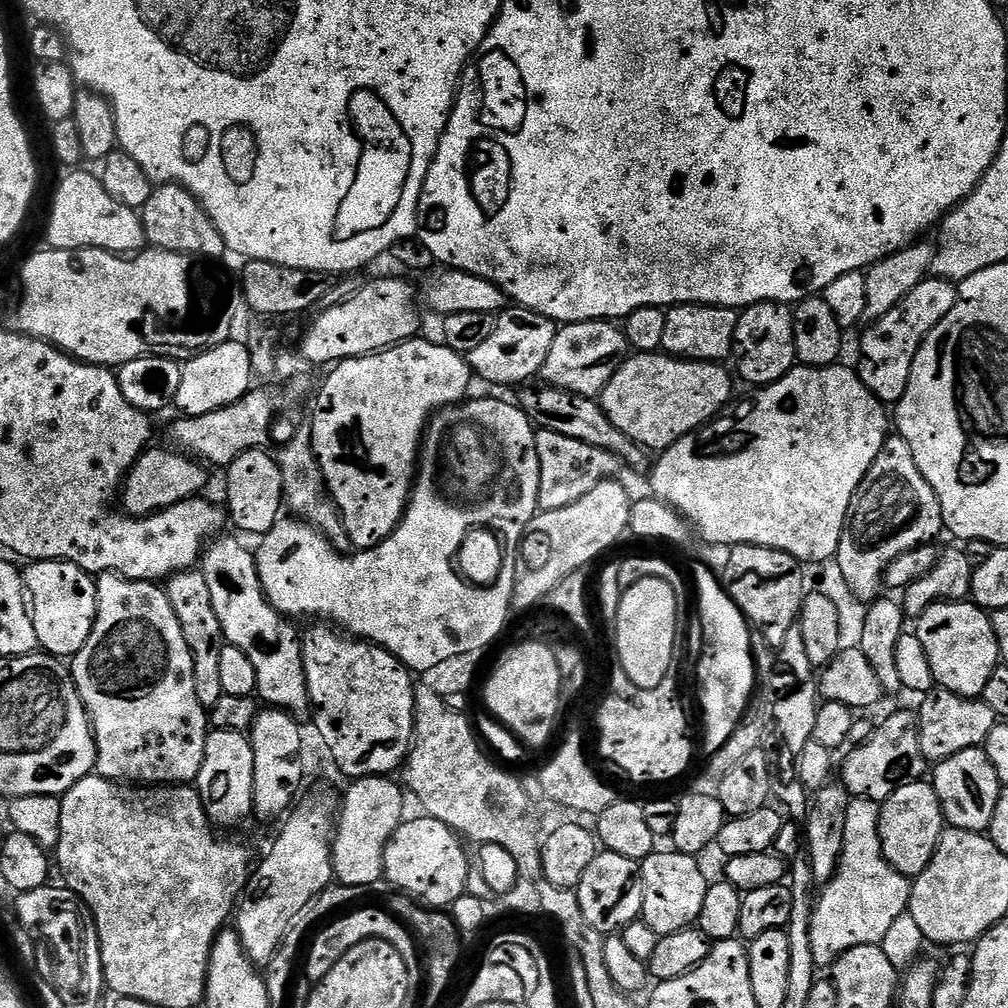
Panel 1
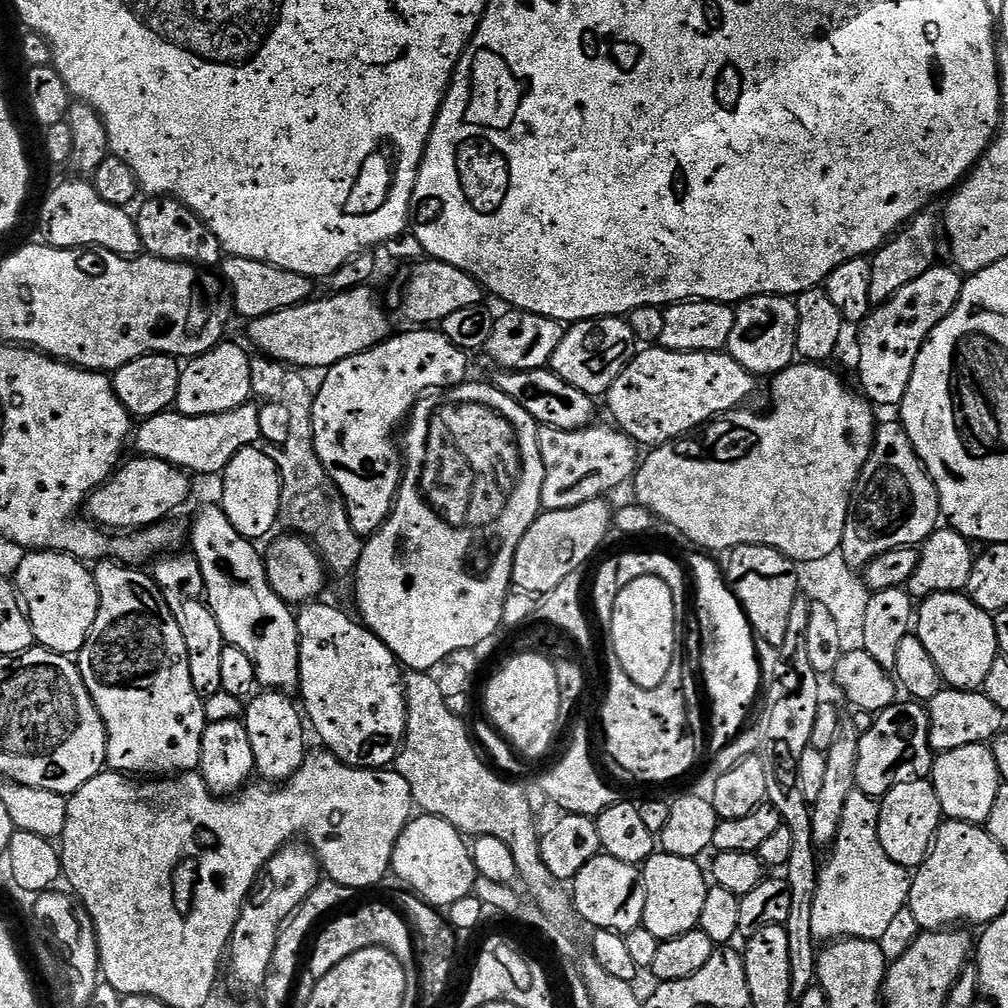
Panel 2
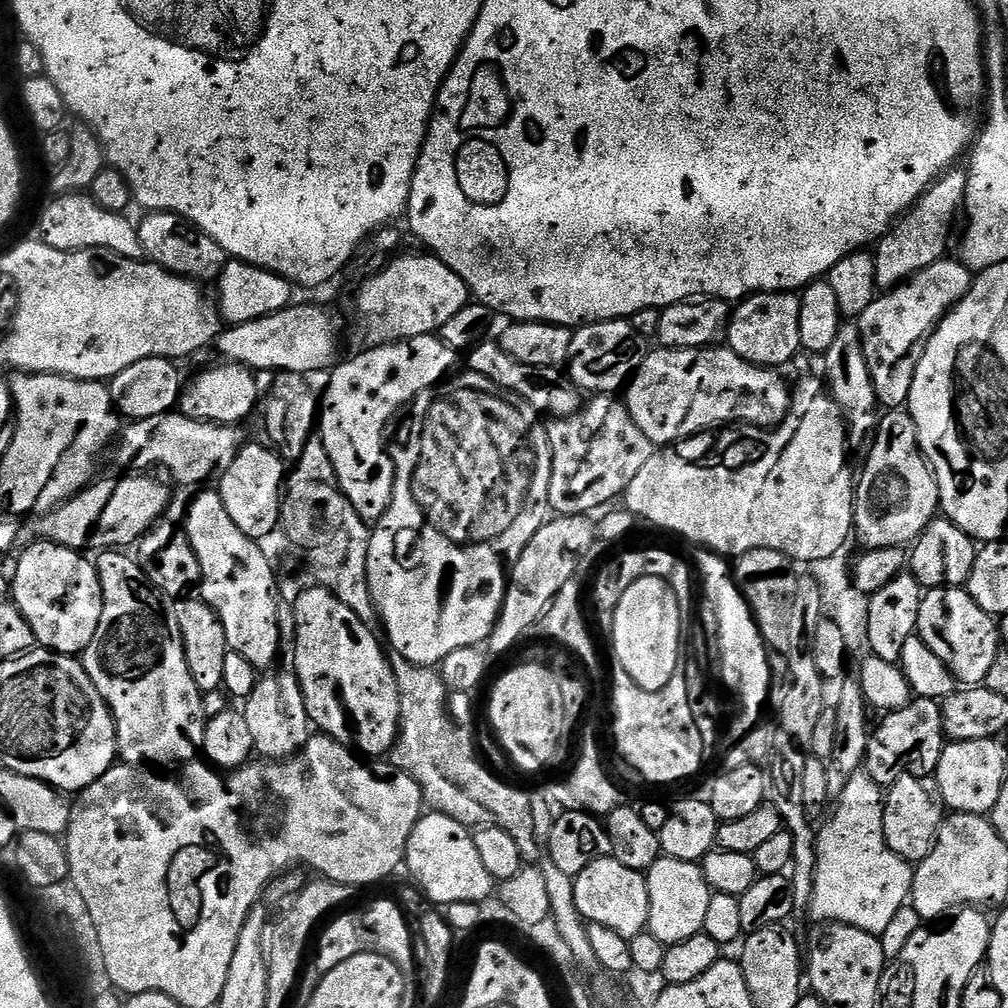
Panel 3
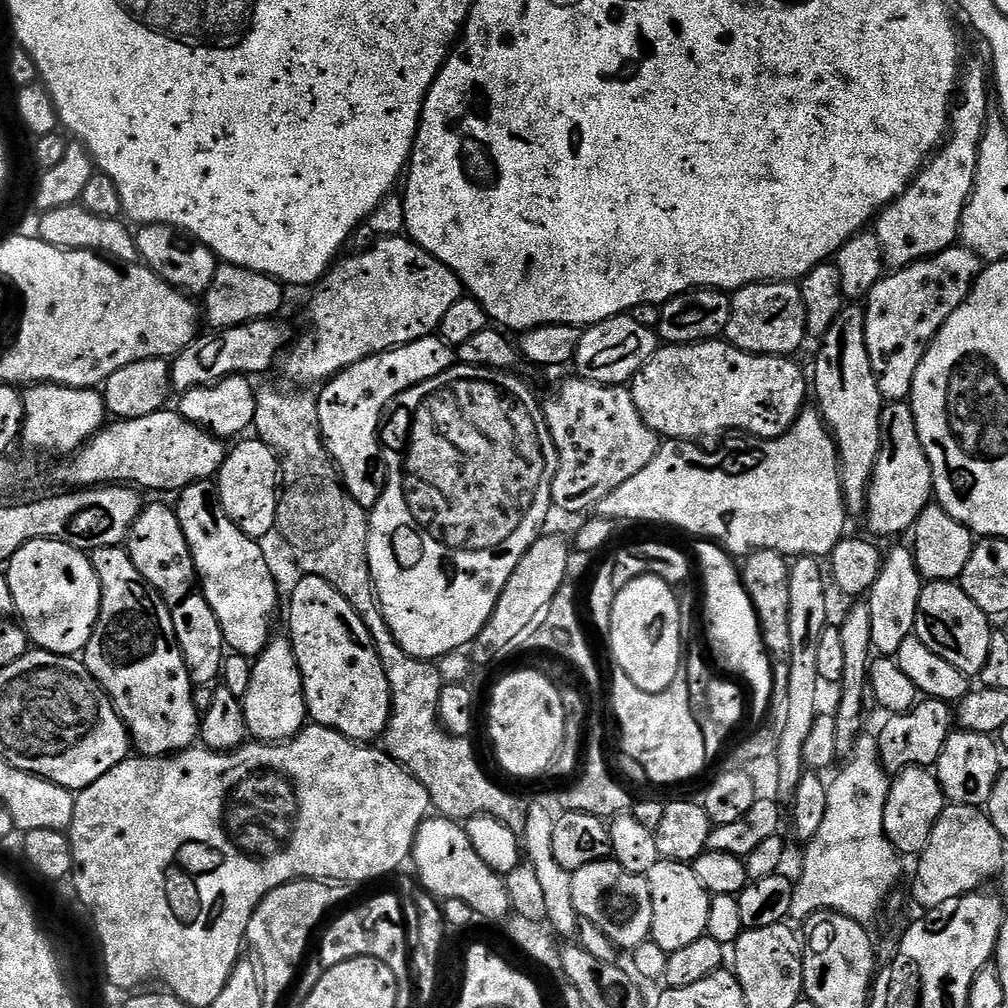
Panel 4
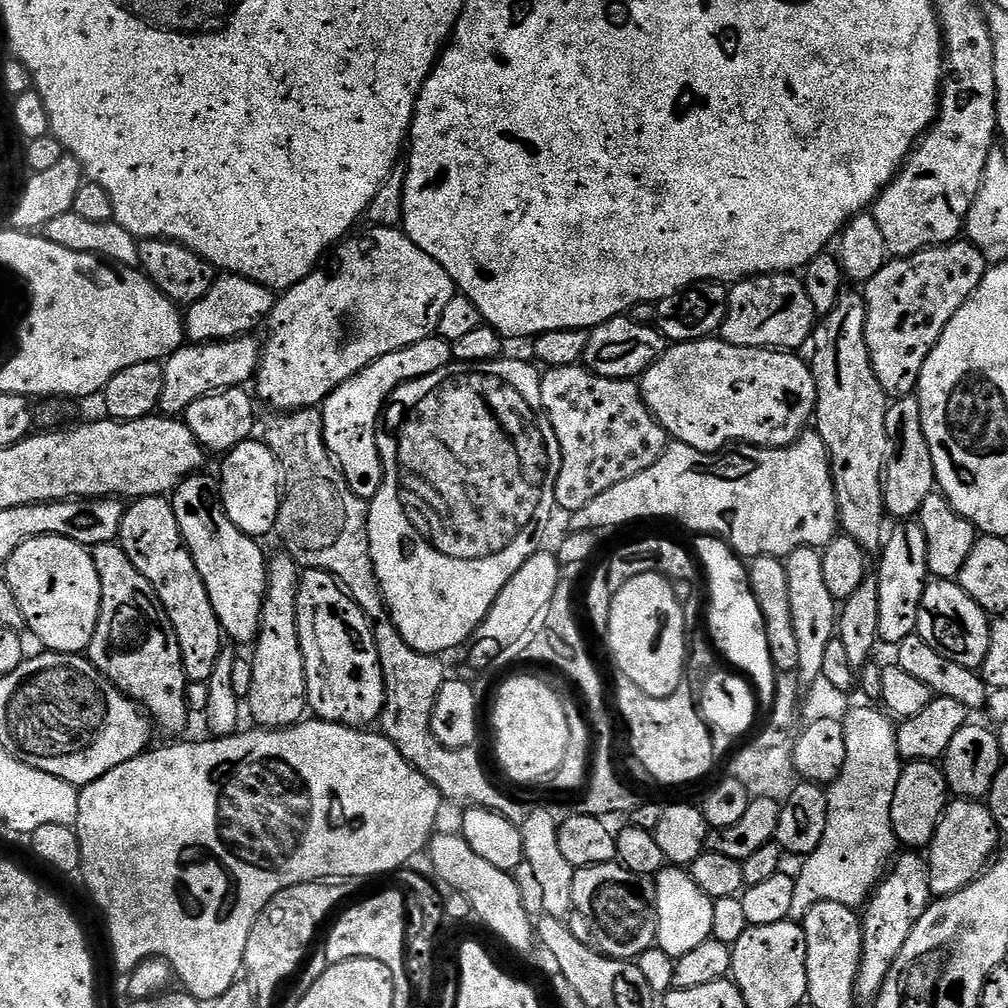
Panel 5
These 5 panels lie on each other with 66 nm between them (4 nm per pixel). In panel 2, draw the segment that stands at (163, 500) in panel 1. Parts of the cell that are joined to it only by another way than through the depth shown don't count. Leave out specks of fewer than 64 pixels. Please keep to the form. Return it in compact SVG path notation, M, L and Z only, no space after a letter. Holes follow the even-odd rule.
M137 455L113 472L108 483L97 488L86 501L86 512L101 529L143 530L167 521L175 508L180 508L192 492L189 473L153 456Z

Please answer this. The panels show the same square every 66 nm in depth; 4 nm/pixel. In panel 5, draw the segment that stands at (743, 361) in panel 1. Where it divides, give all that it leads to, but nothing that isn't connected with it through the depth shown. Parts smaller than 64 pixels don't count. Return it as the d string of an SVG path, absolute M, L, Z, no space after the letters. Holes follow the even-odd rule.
M792 274L750 276L731 285L728 313L719 335L739 348L800 350L796 348L811 341L817 323L818 313L810 302L810 294L806 294L803 279Z

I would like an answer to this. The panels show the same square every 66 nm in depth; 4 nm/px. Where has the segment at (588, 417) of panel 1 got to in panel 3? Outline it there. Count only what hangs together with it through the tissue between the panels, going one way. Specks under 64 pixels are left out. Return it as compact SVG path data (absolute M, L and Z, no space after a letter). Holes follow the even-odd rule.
M481 339L481 344L473 343L468 352L468 364L477 377L490 378L498 388L503 388L514 394L518 394L530 404L537 414L544 414L552 418L571 416L582 407L581 393L577 391L571 380L559 367L534 366L533 364L520 364L506 354L506 350L500 347L495 339Z

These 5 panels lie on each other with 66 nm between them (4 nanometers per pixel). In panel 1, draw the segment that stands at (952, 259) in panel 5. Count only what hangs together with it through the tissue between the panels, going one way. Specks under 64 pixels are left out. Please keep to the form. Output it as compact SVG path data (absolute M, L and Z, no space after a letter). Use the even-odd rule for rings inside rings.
M929 278L923 280L890 314L882 314L882 318L871 321L867 325L864 337L860 340L860 364L858 371L862 382L876 395L885 406L894 406L906 394L906 386L910 382L910 370L914 366L914 358L922 346L922 342L950 314L956 304L958 288L953 281Z

